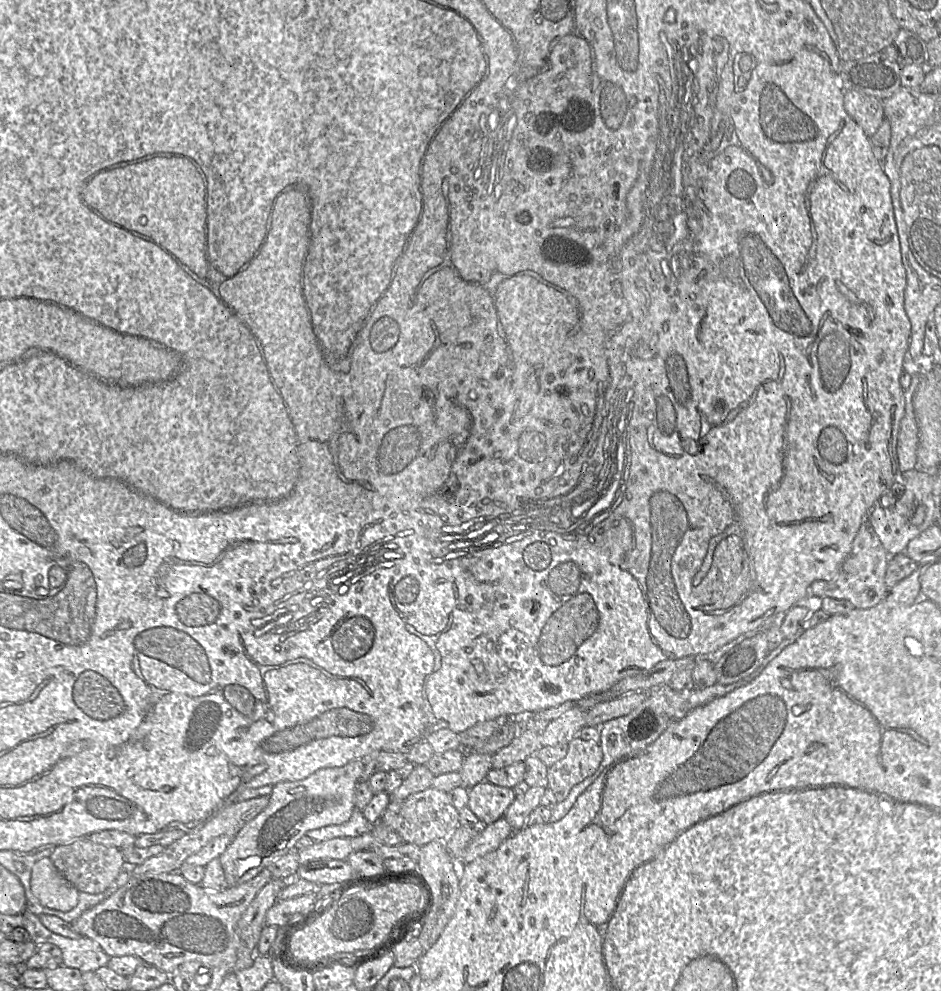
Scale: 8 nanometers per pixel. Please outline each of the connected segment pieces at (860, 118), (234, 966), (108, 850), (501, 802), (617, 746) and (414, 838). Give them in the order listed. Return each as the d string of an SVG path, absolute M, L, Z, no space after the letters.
M856 90L844 92L844 107L869 138L877 132L885 118L882 100Z
M264 869L253 879L222 891L211 891L200 884L186 880L180 872L146 872L133 876L124 886L106 900L86 910L71 922L82 936L96 941L110 957L132 955L145 964L172 975L185 962L197 961L211 969L219 965L231 965L231 971L239 971L253 965L252 951L240 948L237 924L258 892L273 878Z
M88 838L78 839L55 847L49 858L72 886L79 892L89 894L104 892L118 877L125 862L120 849L94 843Z
M483 781L469 788L468 808L483 825L489 825L503 817L515 800L514 790Z
M736 682L728 685L715 683L704 689L682 691L674 690L669 685L663 685L654 690L650 690L646 700L629 714L605 722L599 727L599 743L603 750L603 759L600 766L594 774L576 784L565 800L557 803L555 808L552 809L550 822L557 822L562 819L572 808L577 798L597 779L605 768L615 760L645 749L660 737L670 723L683 719L695 708L728 694L742 683L743 682Z
M429 787L400 801L390 801L380 821L393 829L404 843L420 847L434 840L442 840L453 832L459 823L459 811L451 803L447 792Z

